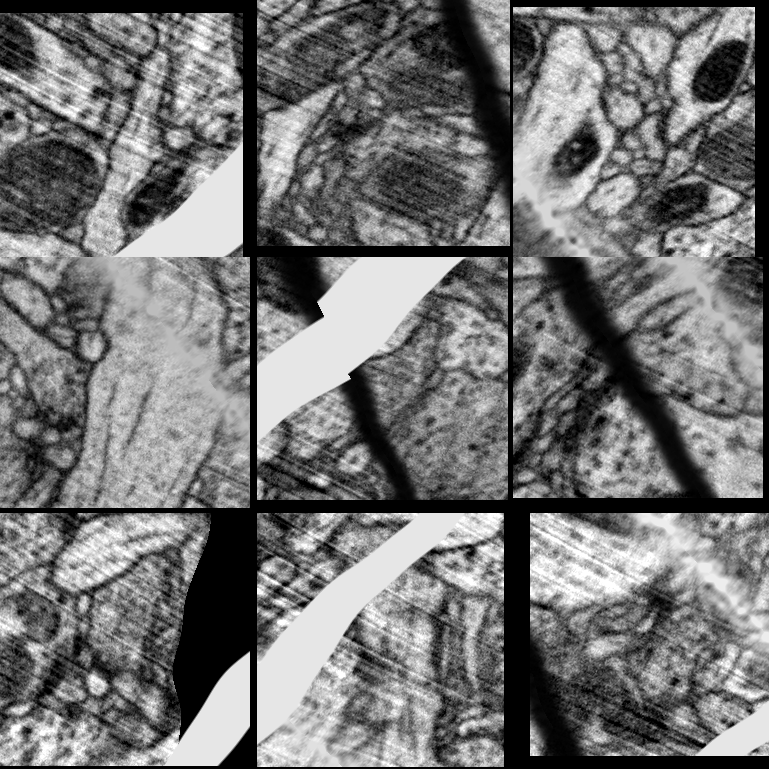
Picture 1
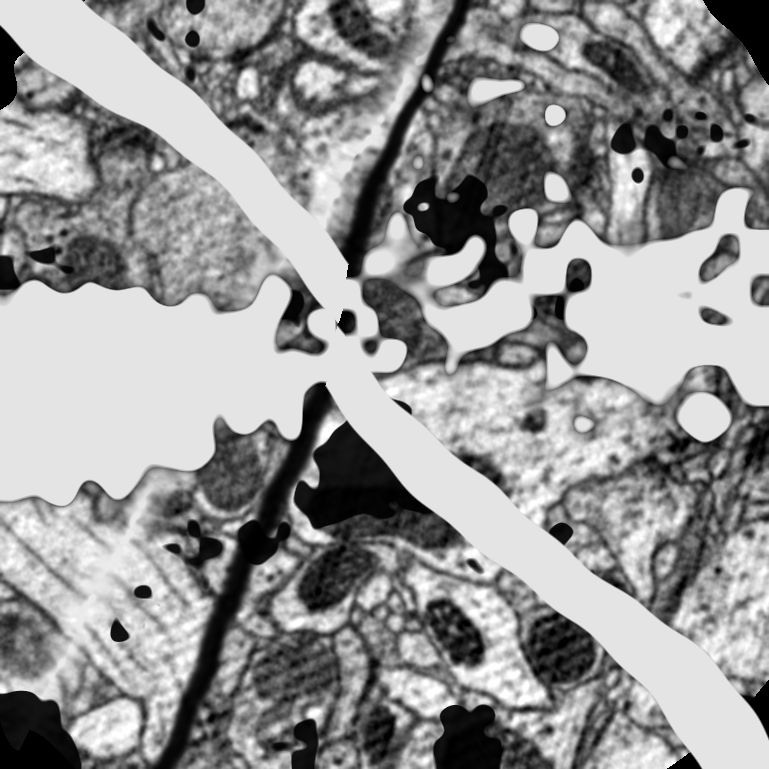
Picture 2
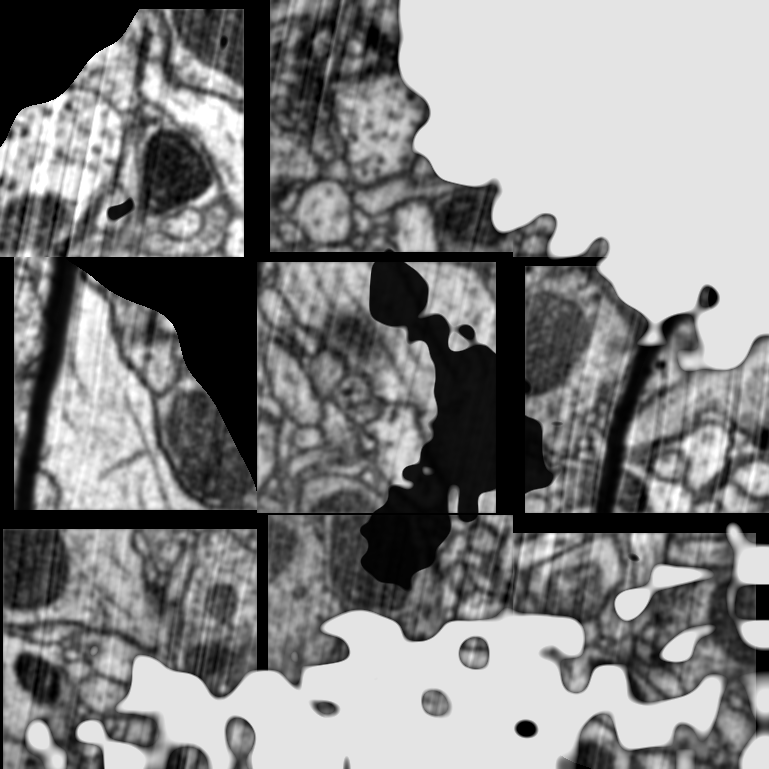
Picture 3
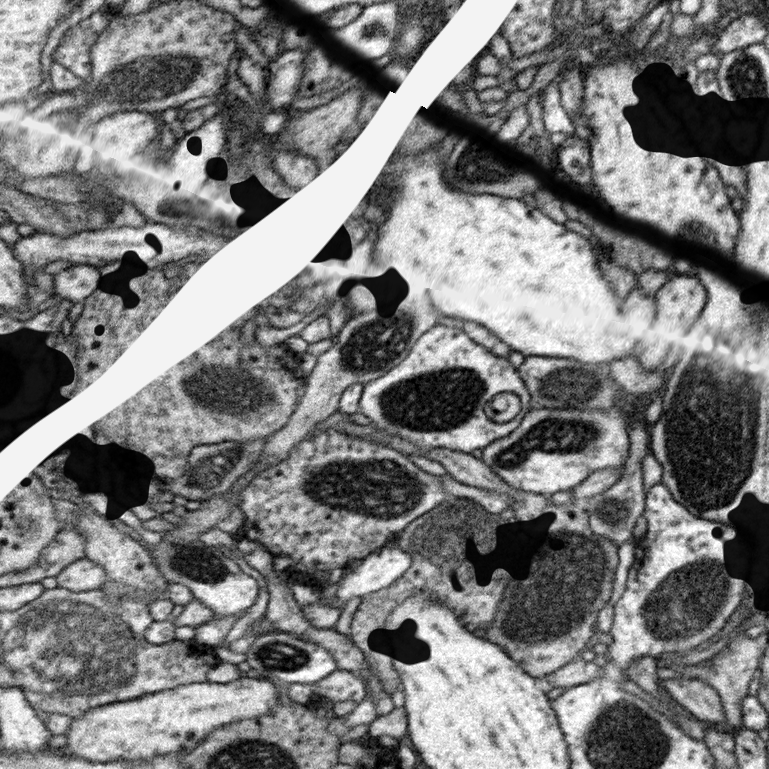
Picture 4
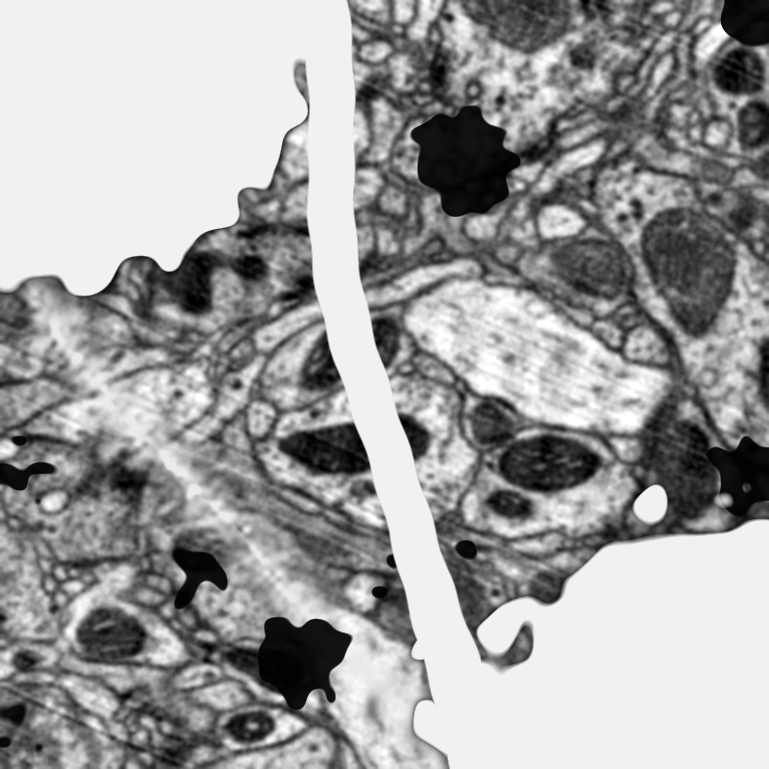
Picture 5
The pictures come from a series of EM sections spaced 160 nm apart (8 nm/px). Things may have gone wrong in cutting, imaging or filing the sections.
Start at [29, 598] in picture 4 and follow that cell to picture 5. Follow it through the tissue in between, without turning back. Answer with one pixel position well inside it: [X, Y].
[24, 655]

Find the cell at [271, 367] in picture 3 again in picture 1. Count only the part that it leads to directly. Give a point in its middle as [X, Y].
[31, 303]

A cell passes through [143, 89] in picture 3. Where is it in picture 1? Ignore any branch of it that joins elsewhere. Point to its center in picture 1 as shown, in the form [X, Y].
[562, 137]

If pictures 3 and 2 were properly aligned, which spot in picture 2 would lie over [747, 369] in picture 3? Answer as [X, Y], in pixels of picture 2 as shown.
[236, 215]

